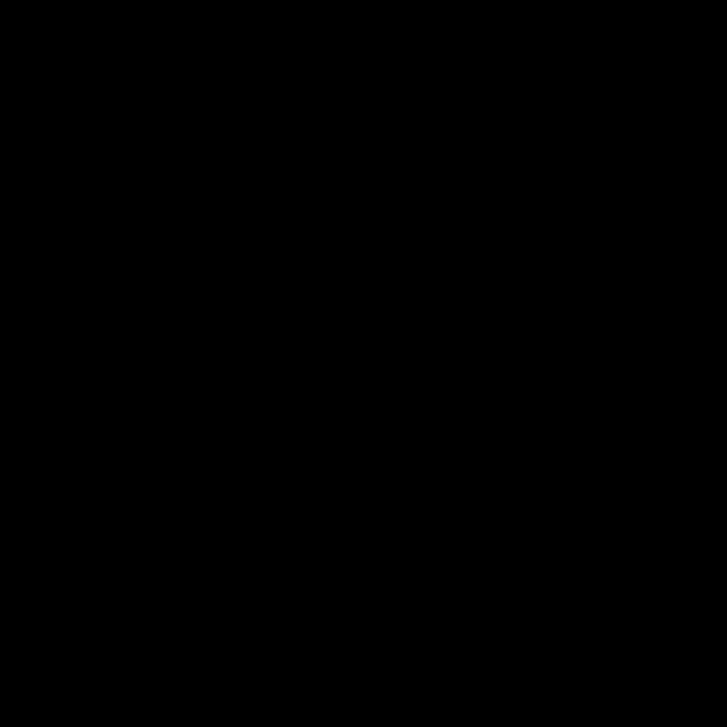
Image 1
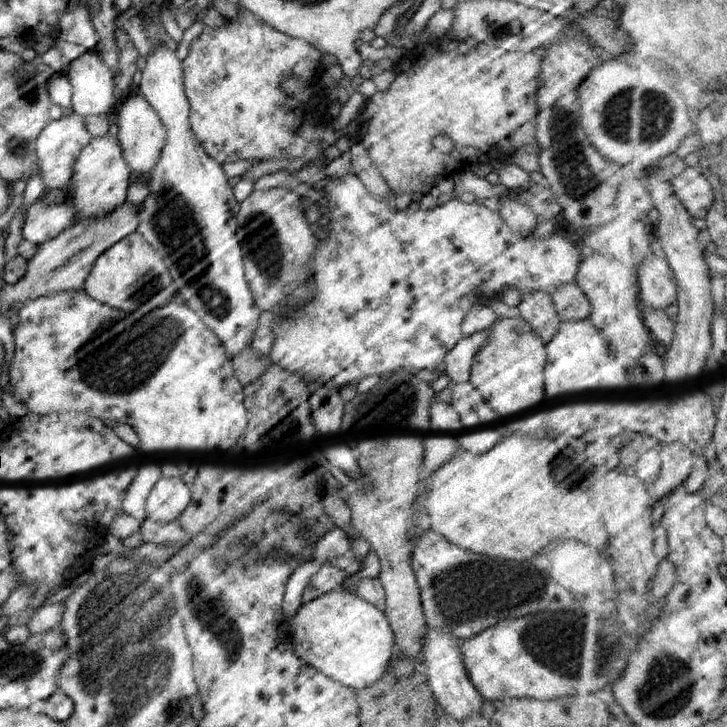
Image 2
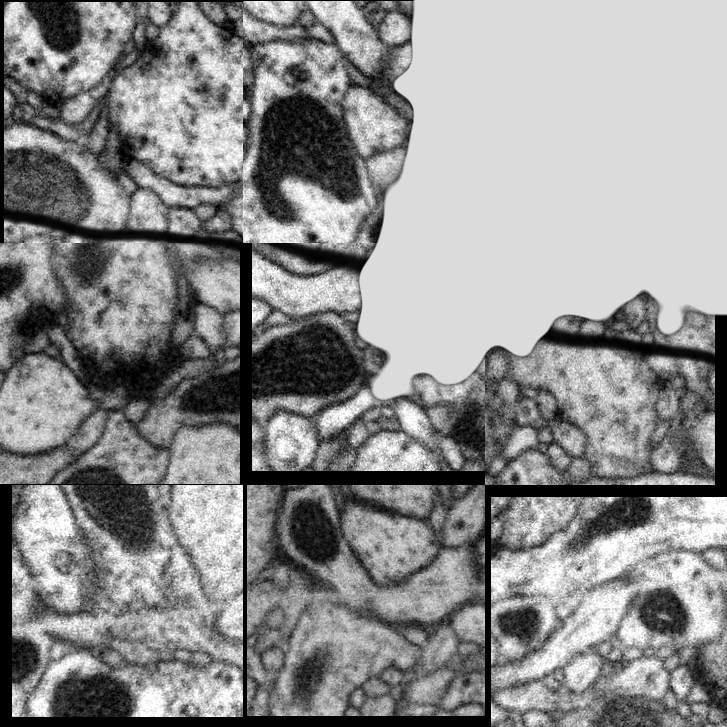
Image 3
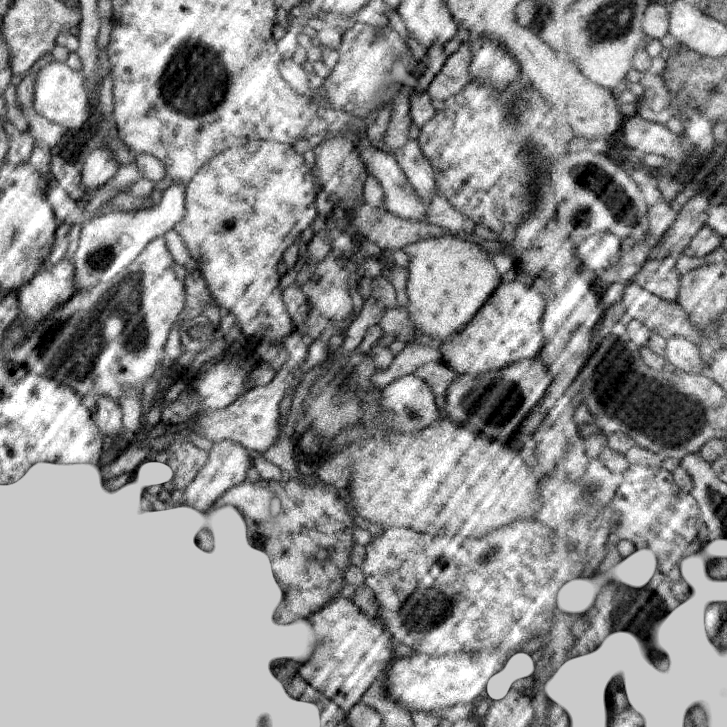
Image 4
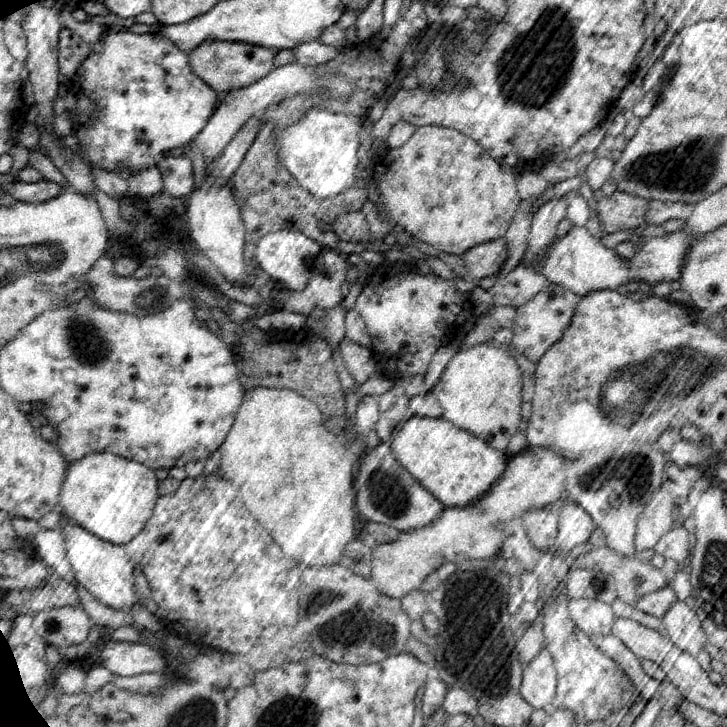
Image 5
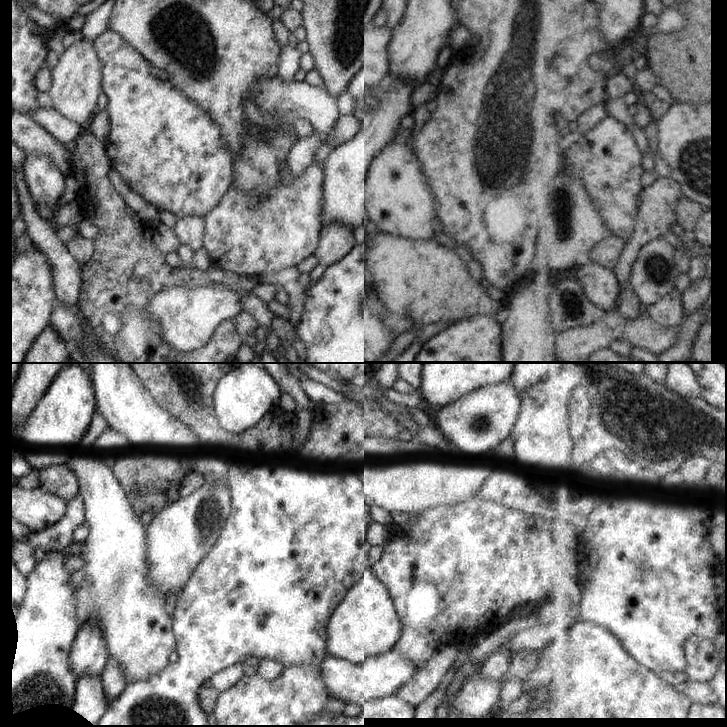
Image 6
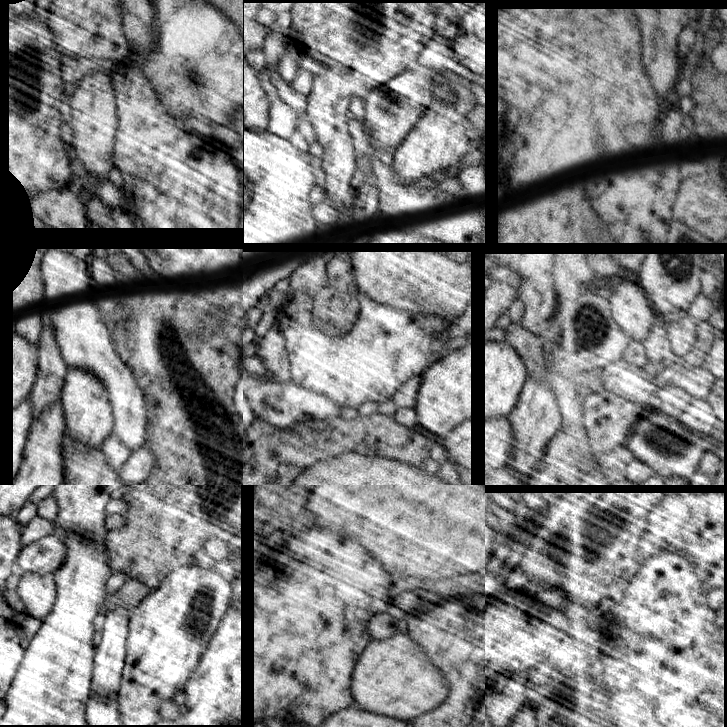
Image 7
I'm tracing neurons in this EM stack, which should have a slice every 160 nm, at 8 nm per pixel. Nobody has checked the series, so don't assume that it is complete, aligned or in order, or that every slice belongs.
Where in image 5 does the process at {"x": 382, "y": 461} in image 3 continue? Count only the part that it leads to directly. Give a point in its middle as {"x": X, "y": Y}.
{"x": 480, "y": 390}

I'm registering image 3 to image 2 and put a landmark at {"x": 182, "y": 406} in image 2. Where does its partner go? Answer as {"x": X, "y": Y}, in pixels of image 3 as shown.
{"x": 270, "y": 202}

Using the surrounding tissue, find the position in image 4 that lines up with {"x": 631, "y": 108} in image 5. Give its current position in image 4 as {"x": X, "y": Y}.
{"x": 277, "y": 4}

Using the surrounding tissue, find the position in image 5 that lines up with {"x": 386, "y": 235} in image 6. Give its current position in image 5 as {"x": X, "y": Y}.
{"x": 505, "y": 328}

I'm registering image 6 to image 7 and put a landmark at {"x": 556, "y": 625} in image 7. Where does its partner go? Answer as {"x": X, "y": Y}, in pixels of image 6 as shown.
{"x": 538, "y": 552}

